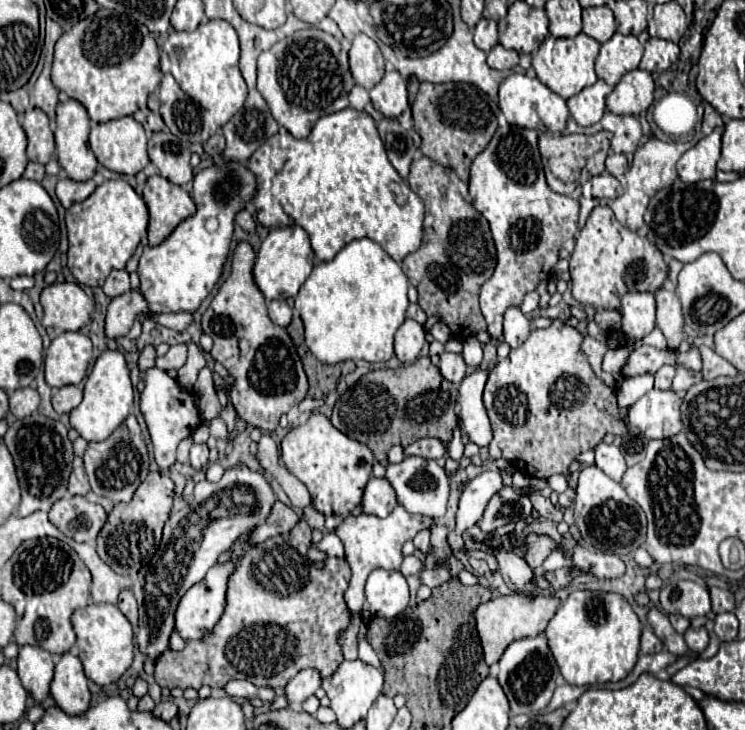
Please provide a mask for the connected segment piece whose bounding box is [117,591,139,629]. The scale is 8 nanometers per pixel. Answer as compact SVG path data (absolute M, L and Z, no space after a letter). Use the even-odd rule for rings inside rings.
M123 591L119 595L119 605L117 607L129 619L129 623L137 629L137 625L139 625L139 621L137 621L137 601L133 599L133 593L131 591Z

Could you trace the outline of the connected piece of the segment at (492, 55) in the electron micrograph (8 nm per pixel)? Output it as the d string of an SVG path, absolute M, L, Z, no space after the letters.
M495 45L495 47L487 53L487 63L489 63L489 67L493 67L493 69L505 71L505 69L517 67L519 55L517 55L517 51L509 51L509 49L501 47L501 45Z

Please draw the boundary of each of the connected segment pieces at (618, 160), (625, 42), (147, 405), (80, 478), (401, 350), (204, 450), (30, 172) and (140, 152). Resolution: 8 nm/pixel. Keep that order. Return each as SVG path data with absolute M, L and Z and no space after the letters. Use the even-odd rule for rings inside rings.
M611 153L609 157L607 157L607 171L611 173L611 175L615 175L617 179L621 179L623 175L625 175L625 171L629 169L629 163L627 163L627 157L625 155L617 155L617 153Z
M619 31L601 45L601 53L595 63L599 79L615 87L623 75L635 71L643 57L643 45L635 35L621 35Z
M149 369L143 373L145 389L141 391L141 411L153 441L155 461L161 469L169 469L175 463L175 449L183 437L189 437L201 423L199 411L195 405L193 393L187 393L179 387L175 379L171 379L163 369Z
M75 457L73 461L73 471L69 477L69 493L71 495L87 495L91 491L87 475L85 475L85 467L83 467L83 459Z
M405 319L395 335L395 355L403 363L413 363L425 345L425 329L413 319Z
M203 443L203 445L193 445L191 447L191 467L201 471L207 467L207 461L209 461L209 447Z
M29 163L27 169L25 169L25 173L23 173L23 177L25 177L25 179L33 179L33 181L43 181L43 177L45 177L45 167L39 165L39 163Z
M121 117L121 119L113 119L107 123L99 123L91 127L91 135L89 135L89 147L93 149L97 161L115 171L115 173L123 173L123 175L137 175L139 171L143 171L149 163L149 155L147 155L147 135L141 123L137 123L133 117Z

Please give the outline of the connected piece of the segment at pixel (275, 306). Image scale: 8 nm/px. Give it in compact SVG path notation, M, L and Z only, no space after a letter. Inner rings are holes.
M277 299L277 301L271 301L269 303L269 317L275 325L279 327L287 327L291 323L291 309L285 301Z

